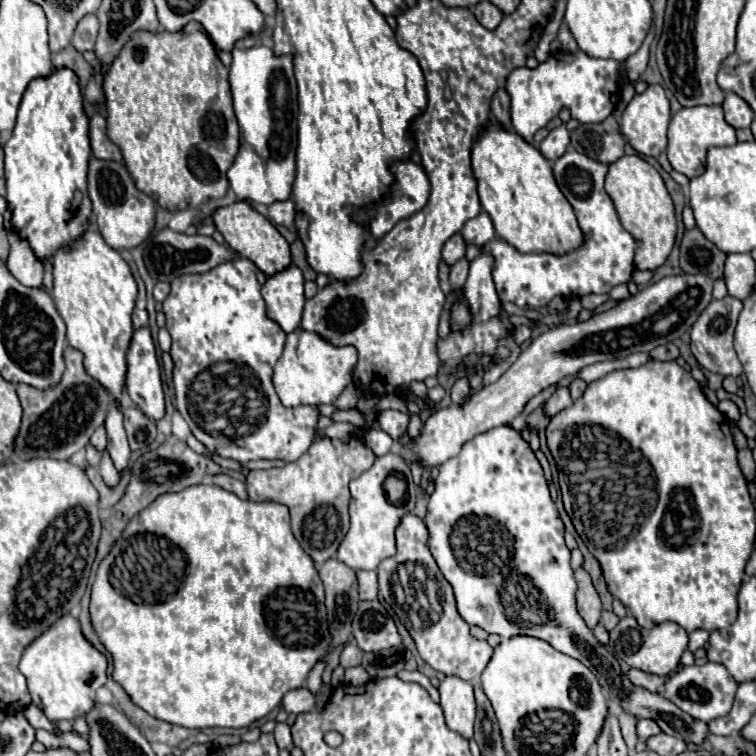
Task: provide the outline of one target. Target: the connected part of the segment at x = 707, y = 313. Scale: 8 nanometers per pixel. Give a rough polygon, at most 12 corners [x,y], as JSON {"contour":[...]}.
{"contour":[[712,301],[692,325],[692,353],[720,375],[742,375],[734,329],[742,301]]}

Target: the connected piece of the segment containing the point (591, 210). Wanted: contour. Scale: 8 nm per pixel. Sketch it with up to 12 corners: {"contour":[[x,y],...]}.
{"contour":[[578,151],[554,163],[584,241],[564,255],[520,253],[500,237],[500,301],[610,293],[632,279],[638,241],[604,189],[606,165]]}

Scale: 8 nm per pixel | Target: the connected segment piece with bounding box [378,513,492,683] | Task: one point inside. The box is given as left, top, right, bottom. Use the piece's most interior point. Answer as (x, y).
(413, 585)

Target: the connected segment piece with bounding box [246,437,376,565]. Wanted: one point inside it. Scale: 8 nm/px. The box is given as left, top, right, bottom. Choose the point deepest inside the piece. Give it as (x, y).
(315, 487)

